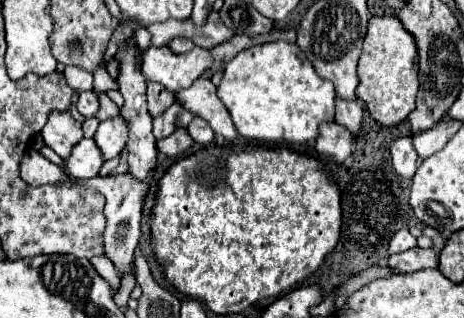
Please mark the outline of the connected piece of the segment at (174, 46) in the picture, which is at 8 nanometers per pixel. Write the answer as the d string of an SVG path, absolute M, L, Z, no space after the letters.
M179 37L179 39L169 41L167 47L169 47L171 51L175 51L175 53L187 53L187 51L191 51L191 49L195 47L195 43L193 43L191 39L183 39L183 37Z

